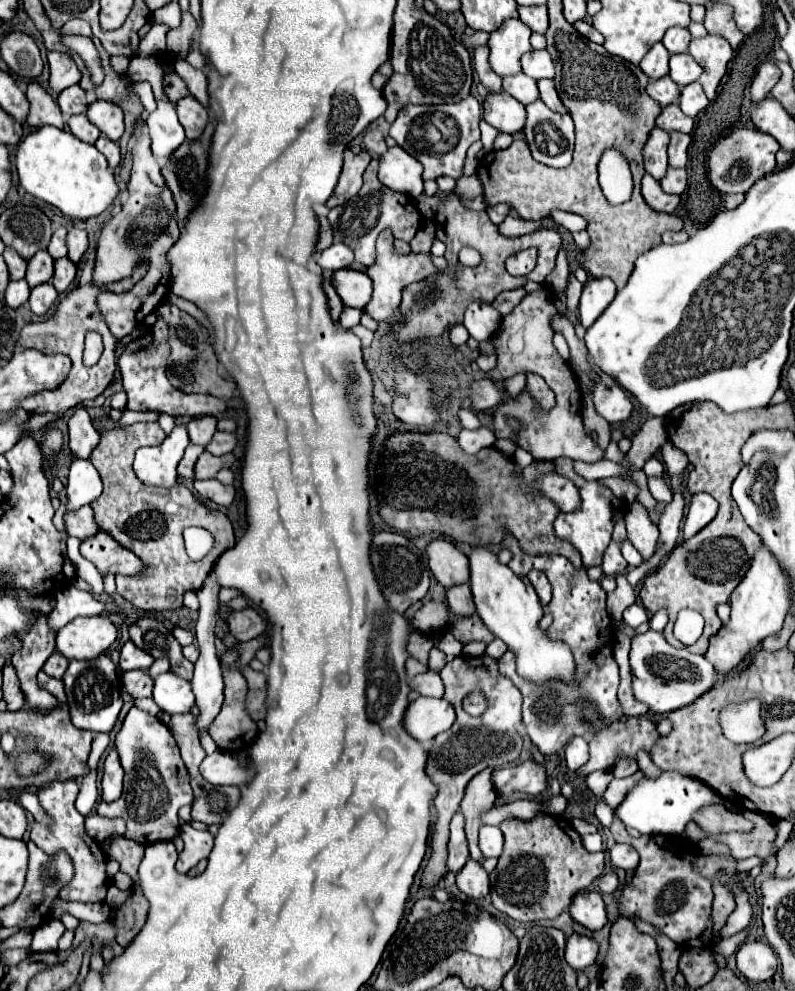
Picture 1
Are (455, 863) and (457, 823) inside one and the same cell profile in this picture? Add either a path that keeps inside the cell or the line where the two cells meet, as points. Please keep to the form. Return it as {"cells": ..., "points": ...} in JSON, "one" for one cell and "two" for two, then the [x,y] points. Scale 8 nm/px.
{"cells":"one","points":[[454,843]]}

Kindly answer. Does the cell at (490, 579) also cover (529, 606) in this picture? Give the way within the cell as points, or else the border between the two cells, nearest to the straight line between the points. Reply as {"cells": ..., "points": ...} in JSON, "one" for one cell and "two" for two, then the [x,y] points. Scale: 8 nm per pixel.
{"cells":"one","points":[[511,590]]}

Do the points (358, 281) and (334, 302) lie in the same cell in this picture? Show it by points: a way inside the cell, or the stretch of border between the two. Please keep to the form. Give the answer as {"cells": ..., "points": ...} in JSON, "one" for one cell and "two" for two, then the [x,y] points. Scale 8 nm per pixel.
{"cells":"two","points":[[330,276],[332,285],[335,287],[337,294],[340,296],[340,299],[343,301],[343,304],[346,307]]}

